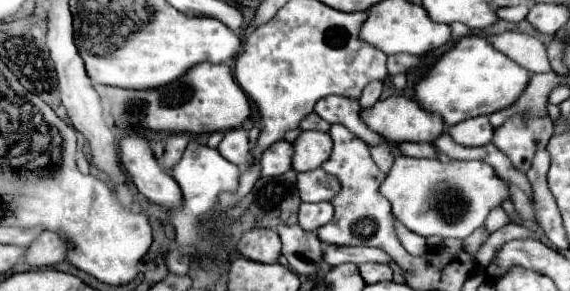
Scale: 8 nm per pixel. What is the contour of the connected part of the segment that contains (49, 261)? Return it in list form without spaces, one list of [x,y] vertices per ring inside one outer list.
[[[41,232],[25,250],[23,262],[29,266],[55,266],[59,262],[65,262],[67,244],[55,234],[55,232]]]

